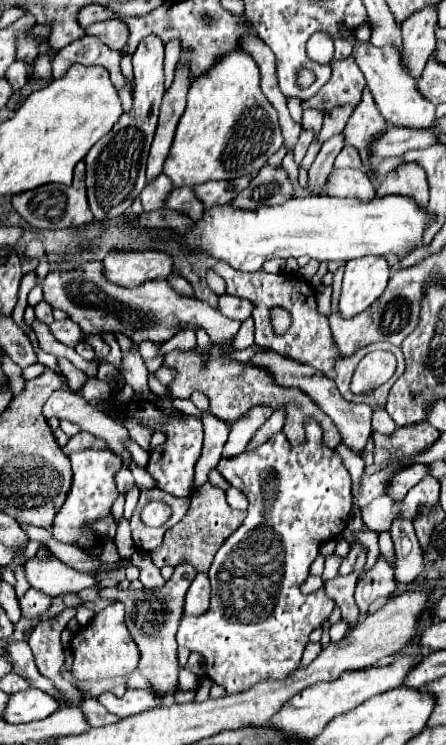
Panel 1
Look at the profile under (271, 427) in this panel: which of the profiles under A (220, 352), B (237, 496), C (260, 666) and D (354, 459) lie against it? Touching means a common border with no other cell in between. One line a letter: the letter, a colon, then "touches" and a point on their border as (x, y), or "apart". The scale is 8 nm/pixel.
A: touches (286, 414)
B: apart
C: touches (264, 441)
D: apart

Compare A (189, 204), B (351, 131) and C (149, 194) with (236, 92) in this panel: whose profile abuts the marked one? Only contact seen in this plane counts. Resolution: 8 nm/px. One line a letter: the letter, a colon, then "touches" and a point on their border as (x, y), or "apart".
A: touches (183, 186)
B: apart
C: touches (168, 178)

